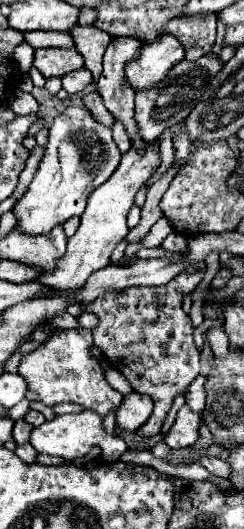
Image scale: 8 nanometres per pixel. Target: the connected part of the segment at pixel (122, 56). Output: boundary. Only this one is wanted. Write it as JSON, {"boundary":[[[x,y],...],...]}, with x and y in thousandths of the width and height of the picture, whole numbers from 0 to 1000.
{"boundary":[[[492,68],[492,72],[459,72],[459,79],[443,83],[434,91],[434,102],[426,102],[426,132],[418,132],[418,147],[402,151],[402,174],[426,189],[426,200],[443,204],[443,212],[484,223],[516,246],[525,246],[525,257],[541,261],[541,280],[557,284],[590,284],[590,265],[566,257],[566,246],[557,246],[557,231],[549,231],[549,174],[541,166],[525,166],[508,159],[508,129],[516,121],[541,113],[541,110],[566,110],[574,106],[574,95],[582,95],[582,76],[574,72],[533,72],[533,68]]]}

